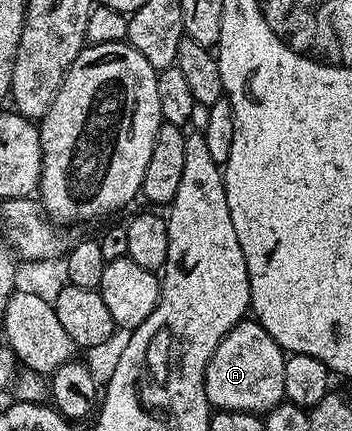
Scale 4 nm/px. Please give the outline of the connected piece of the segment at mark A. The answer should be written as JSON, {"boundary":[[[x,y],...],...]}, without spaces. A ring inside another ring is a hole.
{"boundary":[[[245,318],[233,326],[230,334],[218,342],[218,350],[206,366],[206,398],[213,409],[222,412],[255,412],[267,414],[271,408],[285,403],[286,366],[284,349],[266,334],[255,319]]]}

